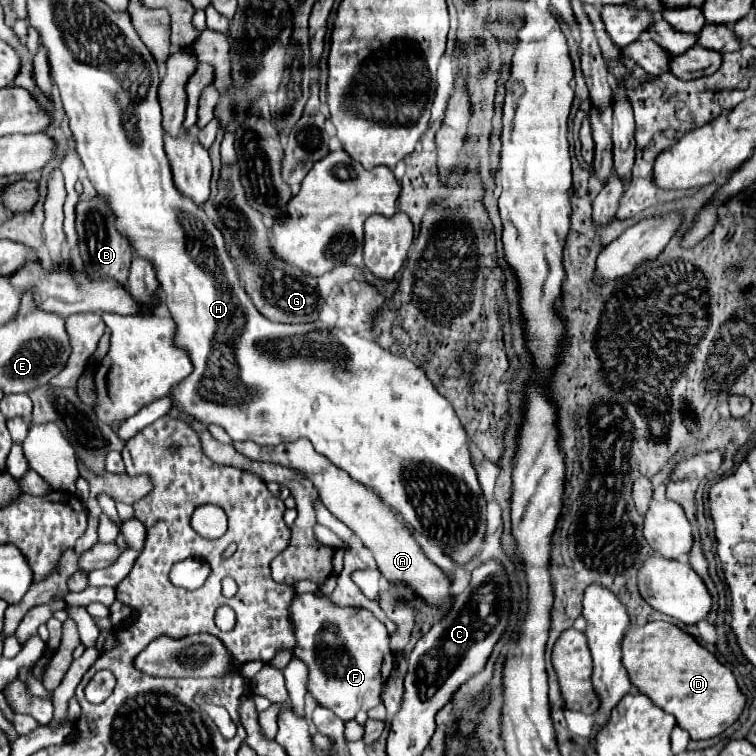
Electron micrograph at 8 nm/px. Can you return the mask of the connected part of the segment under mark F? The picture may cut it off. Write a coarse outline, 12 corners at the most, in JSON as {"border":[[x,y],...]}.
{"border":[[290,605],[308,691],[342,721],[380,705],[396,655],[380,619]]}

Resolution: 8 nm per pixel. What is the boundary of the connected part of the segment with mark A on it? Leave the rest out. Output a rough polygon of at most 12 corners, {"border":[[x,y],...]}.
{"border":[[308,439],[234,449],[308,475],[362,539],[390,583],[428,605],[450,581],[374,493],[332,467]]}

